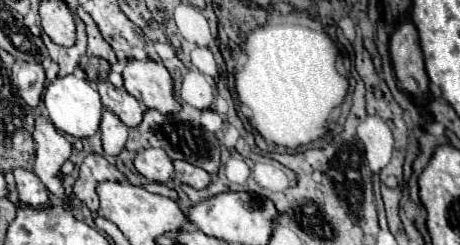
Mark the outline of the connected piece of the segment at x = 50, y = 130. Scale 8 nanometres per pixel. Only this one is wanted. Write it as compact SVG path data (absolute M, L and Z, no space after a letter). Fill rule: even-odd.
M39 116L35 120L33 140L37 148L33 172L51 194L65 198L65 190L59 180L59 170L63 162L67 162L71 156L69 140L59 130L55 130L55 126L49 122L47 116Z

